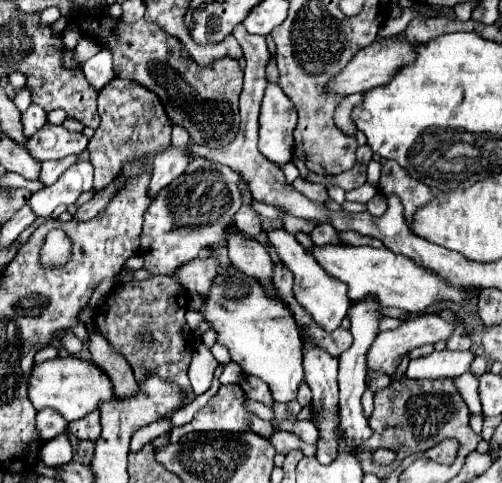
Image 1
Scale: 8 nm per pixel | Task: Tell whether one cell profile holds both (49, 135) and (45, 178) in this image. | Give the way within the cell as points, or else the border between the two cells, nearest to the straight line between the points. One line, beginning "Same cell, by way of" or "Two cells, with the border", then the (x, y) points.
Two cells, with the border (41, 163), (45, 161), (61, 160), (62, 158), (67, 158), (71, 155), (77, 156)

